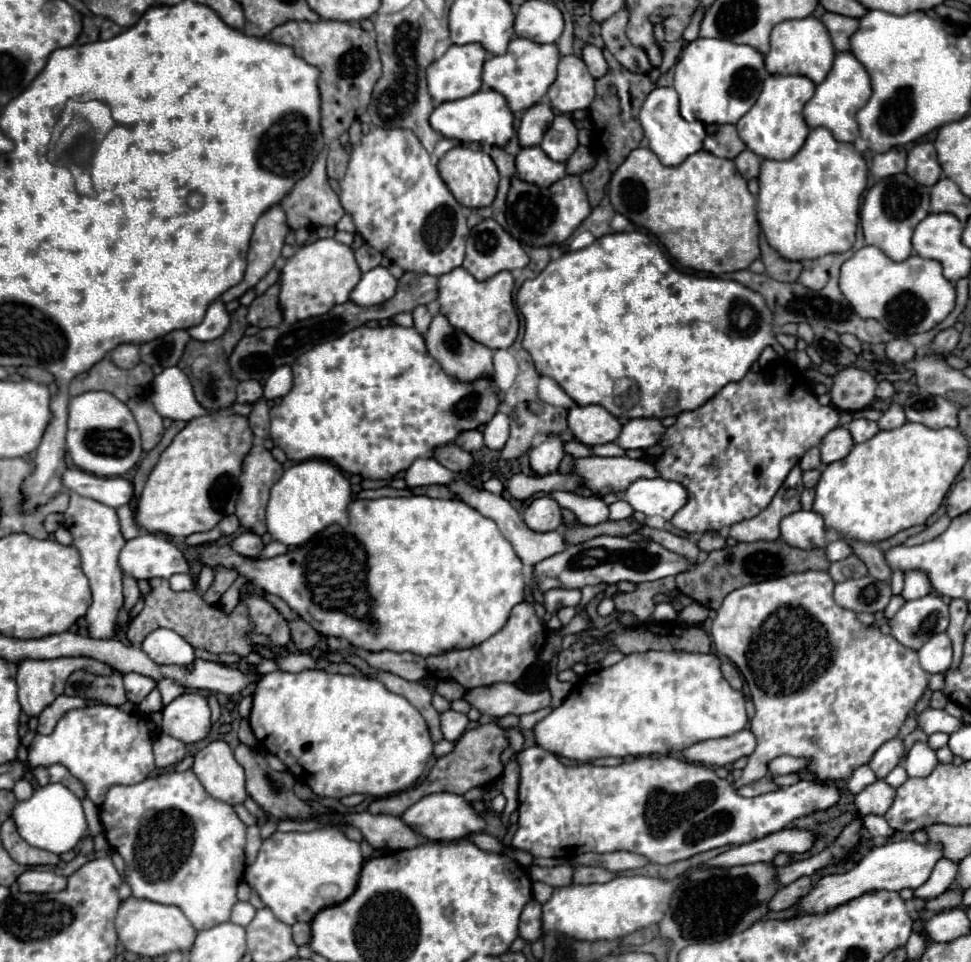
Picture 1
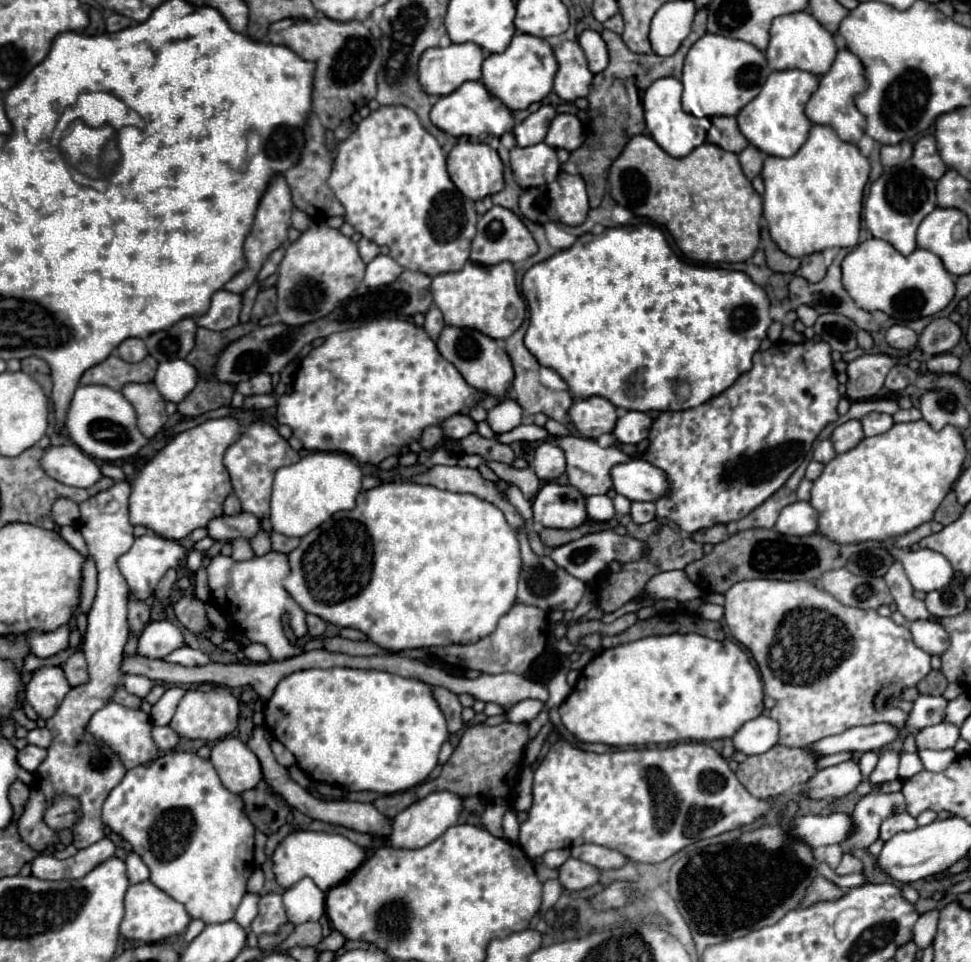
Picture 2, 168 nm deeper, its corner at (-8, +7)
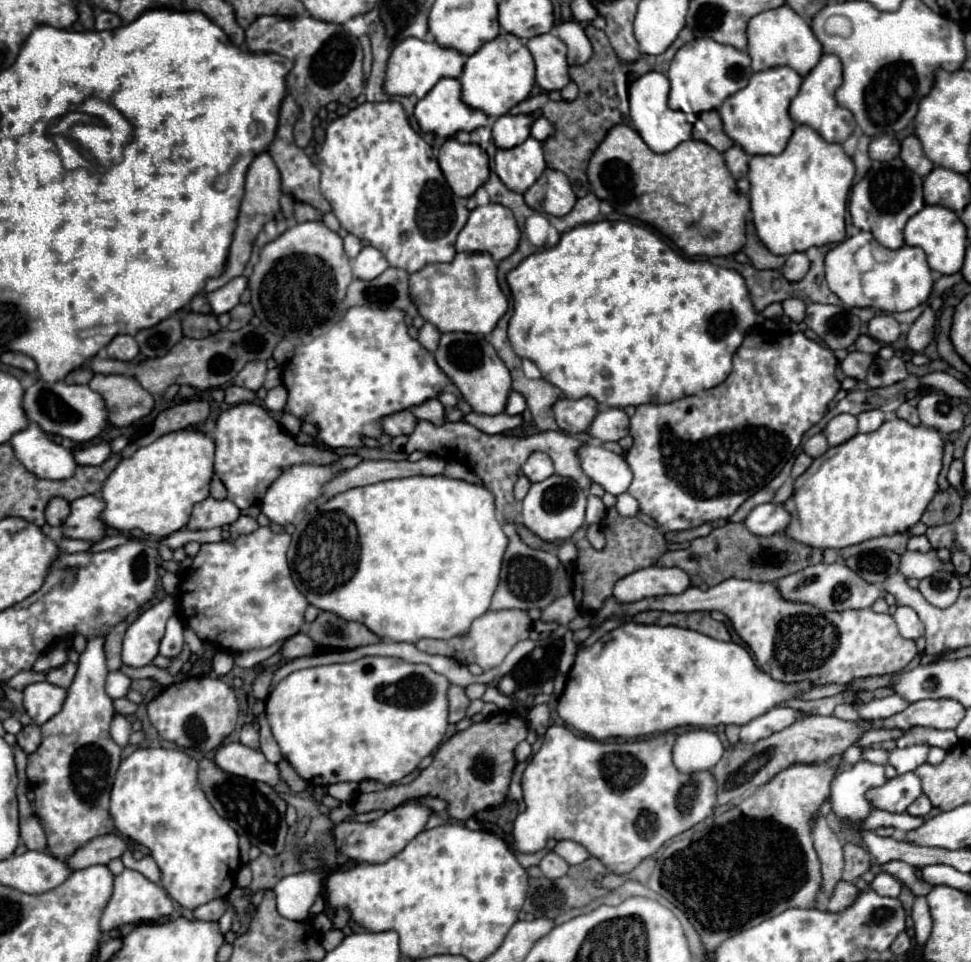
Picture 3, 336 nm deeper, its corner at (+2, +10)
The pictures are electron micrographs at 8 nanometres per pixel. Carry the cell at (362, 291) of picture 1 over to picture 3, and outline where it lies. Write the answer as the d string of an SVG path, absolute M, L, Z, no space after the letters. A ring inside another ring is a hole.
M365 246L359 252L359 256L351 262L351 266L353 266L355 278L373 280L373 278L377 278L377 274L383 274L389 268L389 262L385 260L385 256L377 248Z

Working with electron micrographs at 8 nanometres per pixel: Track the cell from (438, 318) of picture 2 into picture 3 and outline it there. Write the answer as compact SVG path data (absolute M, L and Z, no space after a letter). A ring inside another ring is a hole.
M425 322L419 330L419 342L429 350L429 352L435 352L437 348L437 342L439 342L439 336L441 332L431 324L431 322Z

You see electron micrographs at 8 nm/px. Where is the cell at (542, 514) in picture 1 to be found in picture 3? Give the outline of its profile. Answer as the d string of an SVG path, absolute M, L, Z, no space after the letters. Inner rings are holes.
M551 476L543 482L531 484L531 490L523 498L521 522L547 542L555 542L555 540L563 542L569 540L581 528L585 520L585 504L587 504L587 494L571 478Z

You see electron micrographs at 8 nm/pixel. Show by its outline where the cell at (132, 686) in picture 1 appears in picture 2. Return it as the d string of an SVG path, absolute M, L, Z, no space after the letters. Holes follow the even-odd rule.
M123 675L123 687L129 693L133 693L133 695L137 695L137 697L143 699L151 691L153 681L147 679L147 677L139 677L139 675Z

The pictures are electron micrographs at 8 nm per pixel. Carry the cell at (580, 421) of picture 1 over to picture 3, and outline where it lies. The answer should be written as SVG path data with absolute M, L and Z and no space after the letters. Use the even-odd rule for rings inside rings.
M589 396L579 400L561 398L553 406L553 414L563 432L579 434L589 430L589 422L593 422L593 414L599 414L599 404Z

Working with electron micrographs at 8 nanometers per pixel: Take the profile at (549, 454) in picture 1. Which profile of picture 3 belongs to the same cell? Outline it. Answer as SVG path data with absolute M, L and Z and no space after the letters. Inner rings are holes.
M533 452L527 462L523 464L523 474L531 480L531 482L541 482L549 476L555 474L553 470L553 462L545 452Z

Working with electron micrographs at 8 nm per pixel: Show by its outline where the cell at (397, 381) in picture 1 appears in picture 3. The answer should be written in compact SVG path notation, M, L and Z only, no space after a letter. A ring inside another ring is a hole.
M355 306L347 310L347 314L327 334L297 346L291 362L287 362L281 372L283 386L289 392L283 412L293 414L301 422L313 424L317 428L313 438L327 448L359 448L363 446L363 436L383 436L381 418L385 418L385 414L409 410L431 398L439 398L439 394L449 386L449 378L435 364L433 354L425 350L419 340L407 334L403 316L403 310L373 310Z

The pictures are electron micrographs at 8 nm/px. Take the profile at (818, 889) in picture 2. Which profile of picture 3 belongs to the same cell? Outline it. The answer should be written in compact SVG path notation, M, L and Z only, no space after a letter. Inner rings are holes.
M837 882L833 894L829 896L829 902L827 902L827 910L829 912L839 912L839 910L845 910L857 896L857 886L851 884L851 882Z

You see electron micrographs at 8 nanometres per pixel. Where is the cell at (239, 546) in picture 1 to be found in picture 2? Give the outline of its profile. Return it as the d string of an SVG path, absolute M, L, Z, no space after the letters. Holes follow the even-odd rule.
M241 511L239 515L219 515L211 519L207 525L207 535L215 541L233 541L237 537L251 539L259 529L259 519Z

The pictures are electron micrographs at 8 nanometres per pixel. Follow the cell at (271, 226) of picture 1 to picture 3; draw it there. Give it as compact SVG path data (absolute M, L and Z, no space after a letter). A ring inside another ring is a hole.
M267 152L259 154L249 170L247 170L247 180L245 180L245 196L243 196L243 202L241 202L241 212L239 212L239 218L237 218L237 228L235 228L235 236L233 236L233 244L231 244L231 252L229 252L229 260L227 260L227 268L225 272L219 276L219 278L211 278L207 280L205 284L205 292L211 292L211 290L217 290L221 286L225 286L229 280L237 278L243 274L245 270L245 264L249 262L251 258L251 248L253 248L253 242L257 238L257 234L261 232L261 228L265 226L265 222L273 220L275 214L279 212L279 198L281 198L281 176L279 176L279 170L275 166L275 162L271 160L271 156Z

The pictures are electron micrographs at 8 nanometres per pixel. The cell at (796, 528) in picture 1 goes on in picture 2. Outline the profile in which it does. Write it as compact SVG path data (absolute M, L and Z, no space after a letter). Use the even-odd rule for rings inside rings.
M795 501L791 505L787 505L775 523L775 531L783 533L783 535L807 535L807 533L815 533L817 531L817 513L815 509L805 503L805 501Z

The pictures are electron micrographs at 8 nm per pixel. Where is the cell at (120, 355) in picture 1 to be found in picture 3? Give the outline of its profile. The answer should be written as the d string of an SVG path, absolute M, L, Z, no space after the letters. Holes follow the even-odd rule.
M117 336L117 338L113 338L113 342L109 342L107 356L113 360L131 362L139 356L139 346L133 336Z

